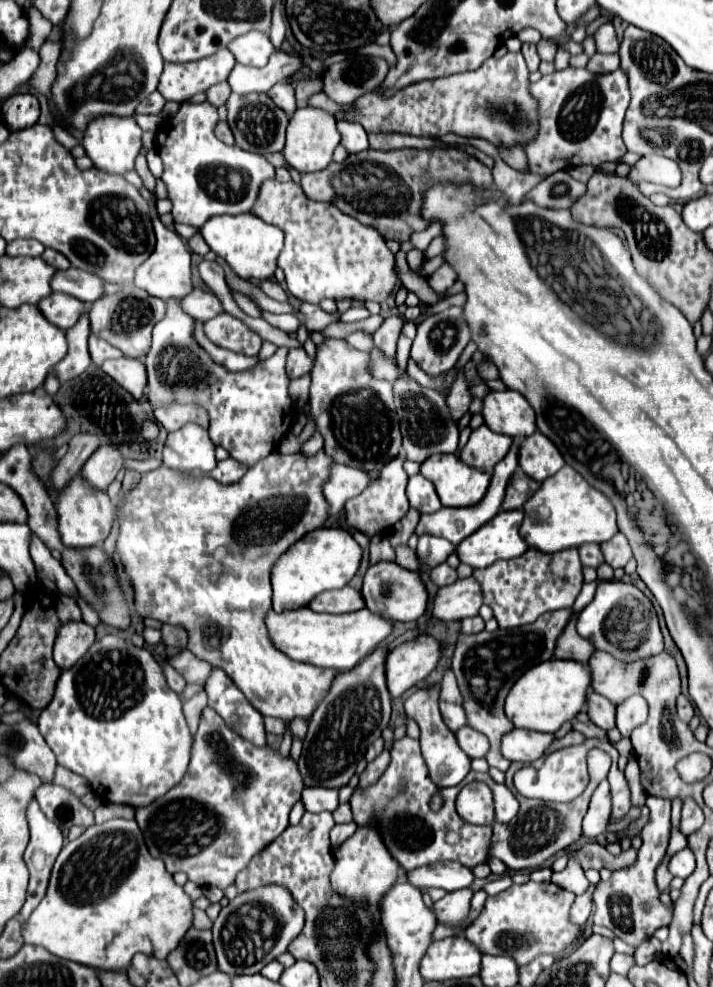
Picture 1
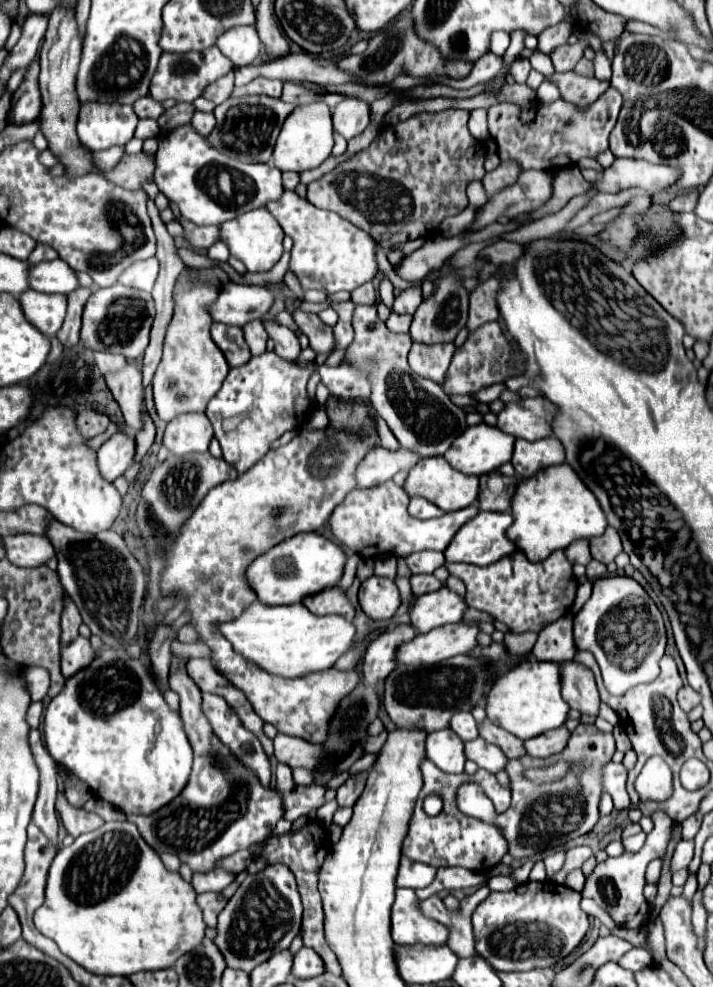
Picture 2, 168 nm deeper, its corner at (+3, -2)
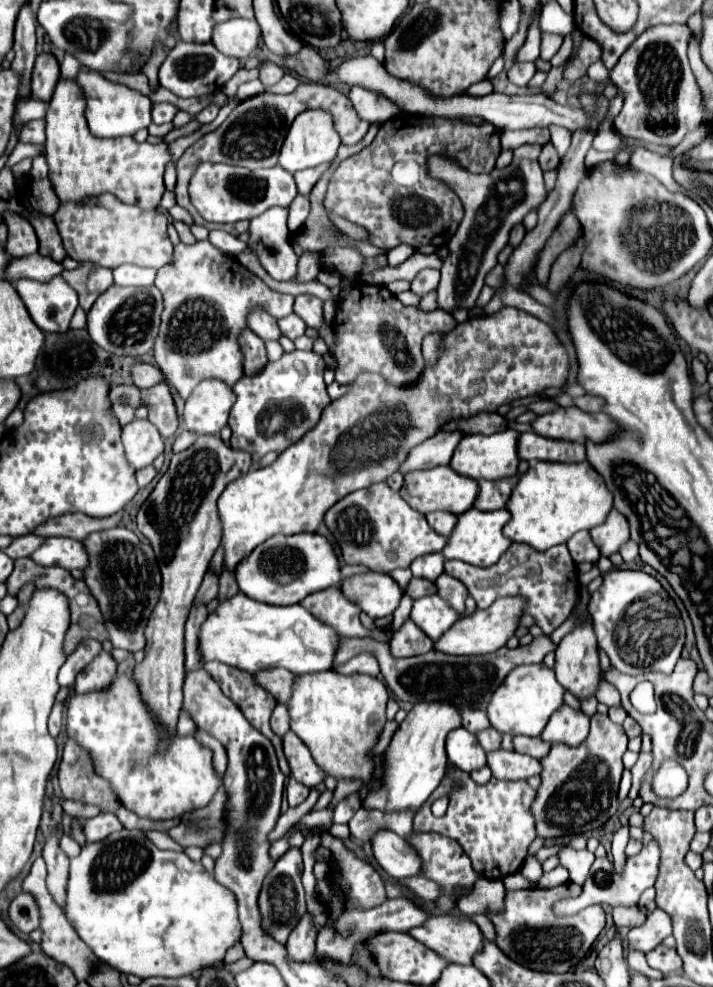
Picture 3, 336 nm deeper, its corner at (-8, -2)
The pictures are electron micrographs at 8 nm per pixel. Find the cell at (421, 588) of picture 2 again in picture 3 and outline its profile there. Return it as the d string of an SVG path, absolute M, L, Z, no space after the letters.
M414 577L414 579L408 583L408 587L404 589L404 595L410 595L412 599L420 599L420 597L432 595L432 593L436 593L434 583L432 583L432 581L424 581L424 579L416 579L416 577Z

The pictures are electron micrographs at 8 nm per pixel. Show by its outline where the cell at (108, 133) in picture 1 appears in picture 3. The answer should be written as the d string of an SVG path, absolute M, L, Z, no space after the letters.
M84 69L74 77L74 81L80 85L84 101L86 101L84 115L86 115L86 121L88 121L92 135L96 135L96 137L134 135L138 129L144 129L152 123L152 117L150 117L152 101L146 95L142 95L142 93L138 93L126 85L108 81L100 73L84 71Z

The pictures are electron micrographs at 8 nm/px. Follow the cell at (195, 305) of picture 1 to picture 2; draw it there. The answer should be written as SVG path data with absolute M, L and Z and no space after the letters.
M227 283L219 291L217 301L213 301L207 307L207 311L213 317L213 321L243 327L253 319L261 319L269 311L273 299L275 293L271 289L257 285Z

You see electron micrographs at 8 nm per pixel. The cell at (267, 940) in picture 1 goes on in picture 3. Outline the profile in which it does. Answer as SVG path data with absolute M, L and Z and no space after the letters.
M290 847L274 865L274 869L268 873L268 877L262 883L260 891L260 913L262 913L262 925L264 929L278 941L286 943L288 935L292 931L292 925L306 913L306 897L304 897L304 887L302 887L302 851L300 847Z

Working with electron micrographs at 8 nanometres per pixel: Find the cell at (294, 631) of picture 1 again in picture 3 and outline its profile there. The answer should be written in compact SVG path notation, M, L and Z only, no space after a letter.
M236 593L234 597L218 603L200 627L198 637L202 663L220 661L248 673L272 667L284 667L296 675L326 671L332 667L336 643L336 631L312 617L302 605L276 607L254 601L244 593Z

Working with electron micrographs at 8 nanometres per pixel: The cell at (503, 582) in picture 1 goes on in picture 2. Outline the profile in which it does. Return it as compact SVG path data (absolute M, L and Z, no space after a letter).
M517 551L501 561L495 561L493 565L479 567L471 563L447 563L447 569L451 575L457 575L465 581L465 599L469 601L469 607L489 613L493 619L505 623L511 633L539 633L545 625L569 613L579 585L573 575L573 565L563 551L553 551L545 561L539 563L529 561L523 551Z

